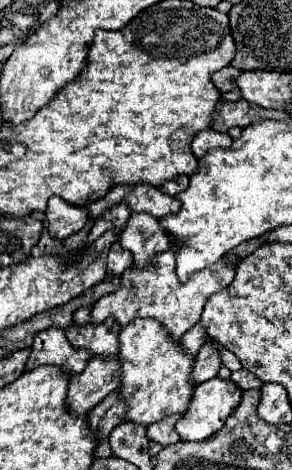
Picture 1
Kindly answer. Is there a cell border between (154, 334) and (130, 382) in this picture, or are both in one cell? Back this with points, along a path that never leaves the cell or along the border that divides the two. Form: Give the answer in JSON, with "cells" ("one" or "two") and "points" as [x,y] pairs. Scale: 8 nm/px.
{"cells":"one","points":[[144,359]]}

